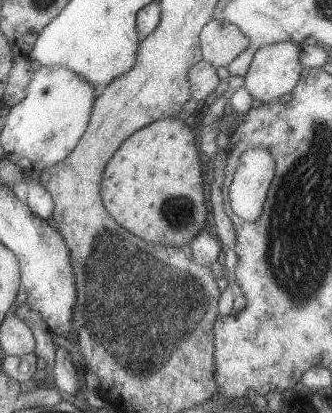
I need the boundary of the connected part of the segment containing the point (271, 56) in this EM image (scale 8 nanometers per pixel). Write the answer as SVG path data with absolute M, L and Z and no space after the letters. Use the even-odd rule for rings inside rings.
M276 42L256 49L248 71L243 75L243 86L253 99L258 99L266 104L277 101L279 97L290 93L300 79L301 66L298 53L299 44L294 42Z

